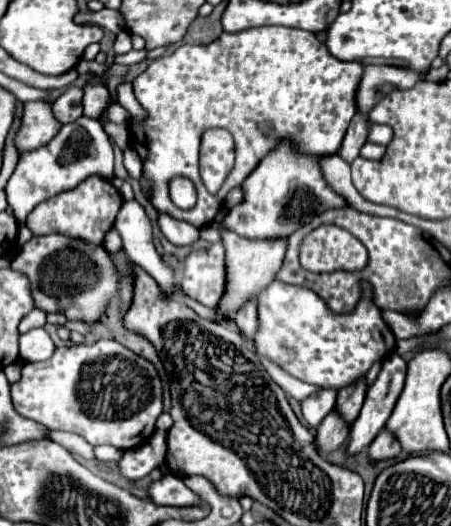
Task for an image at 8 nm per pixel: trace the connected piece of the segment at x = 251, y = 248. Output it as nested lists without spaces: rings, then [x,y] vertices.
[[[218,213],[214,220],[220,226],[222,244],[226,248],[226,294],[222,296],[222,302],[218,302],[218,306],[214,308],[218,324],[230,320],[230,314],[238,310],[238,306],[242,306],[246,298],[256,298],[266,286],[270,286],[270,282],[276,280],[276,274],[282,268],[282,260],[286,252],[286,240],[260,242],[260,240],[246,240],[238,234],[232,234],[232,230],[226,230],[222,226],[225,216],[226,214]]]

